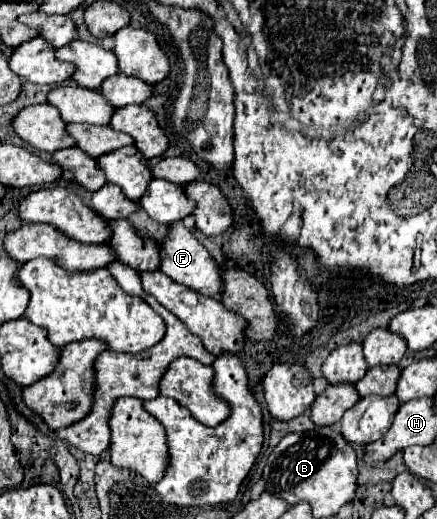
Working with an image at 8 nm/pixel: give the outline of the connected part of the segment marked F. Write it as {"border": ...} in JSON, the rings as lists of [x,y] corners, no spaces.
{"border":[[[174,222],[170,226],[168,238],[162,240],[162,266],[160,270],[170,276],[174,282],[184,284],[186,288],[198,292],[198,294],[206,294],[210,298],[218,296],[218,290],[222,290],[222,278],[218,278],[218,264],[214,262],[214,258],[210,256],[210,252],[196,240],[196,236],[184,228],[182,222]]]}

